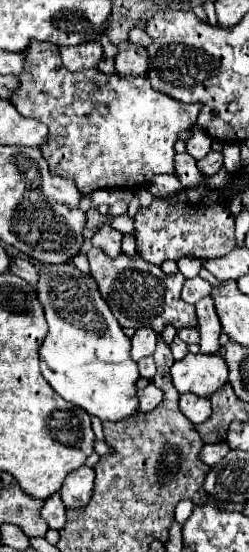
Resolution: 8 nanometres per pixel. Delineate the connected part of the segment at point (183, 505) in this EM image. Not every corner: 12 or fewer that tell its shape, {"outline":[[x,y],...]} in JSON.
{"outline":[[182,500],[175,508],[175,520],[182,526],[194,504]]}

